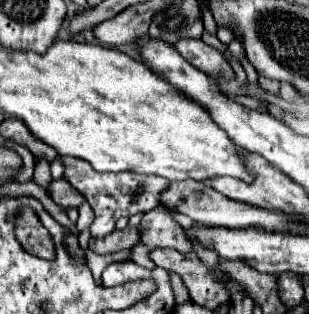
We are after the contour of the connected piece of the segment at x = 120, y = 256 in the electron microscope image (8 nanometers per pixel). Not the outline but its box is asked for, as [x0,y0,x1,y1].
[87,250,129,284]

